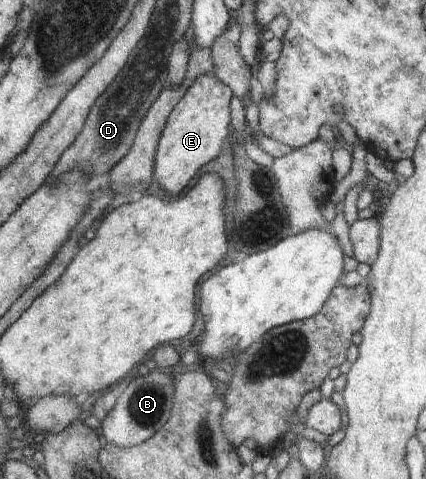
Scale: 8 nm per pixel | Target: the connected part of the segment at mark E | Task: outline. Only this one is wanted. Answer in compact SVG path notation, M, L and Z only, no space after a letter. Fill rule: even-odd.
M214 72L202 74L171 112L154 156L154 180L169 196L181 194L197 170L221 154L221 140L229 134L229 87Z

